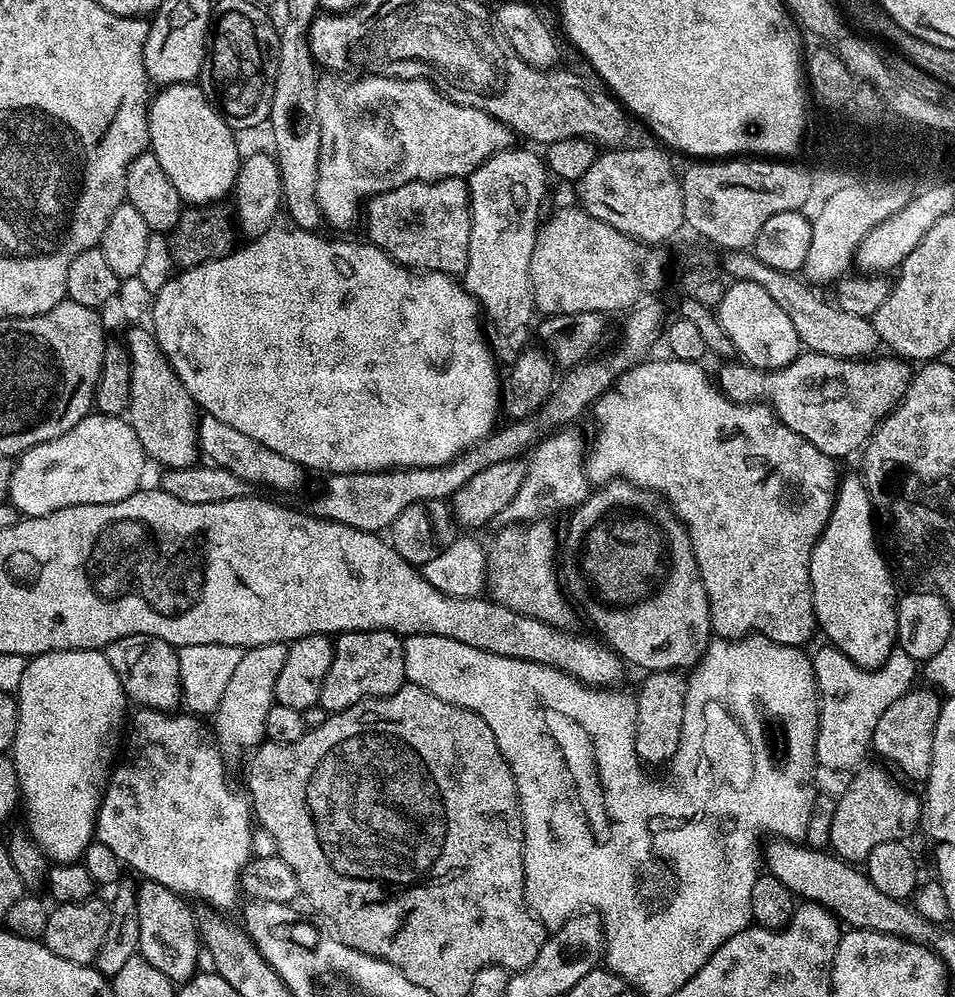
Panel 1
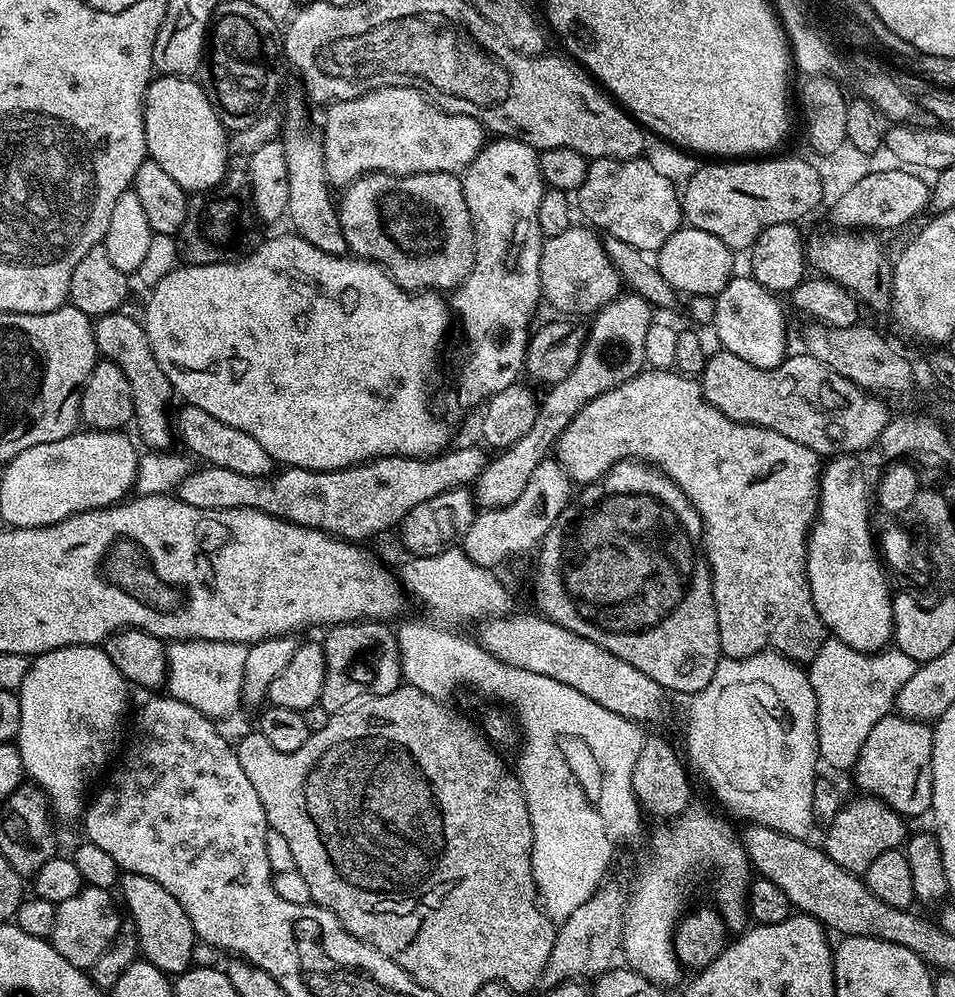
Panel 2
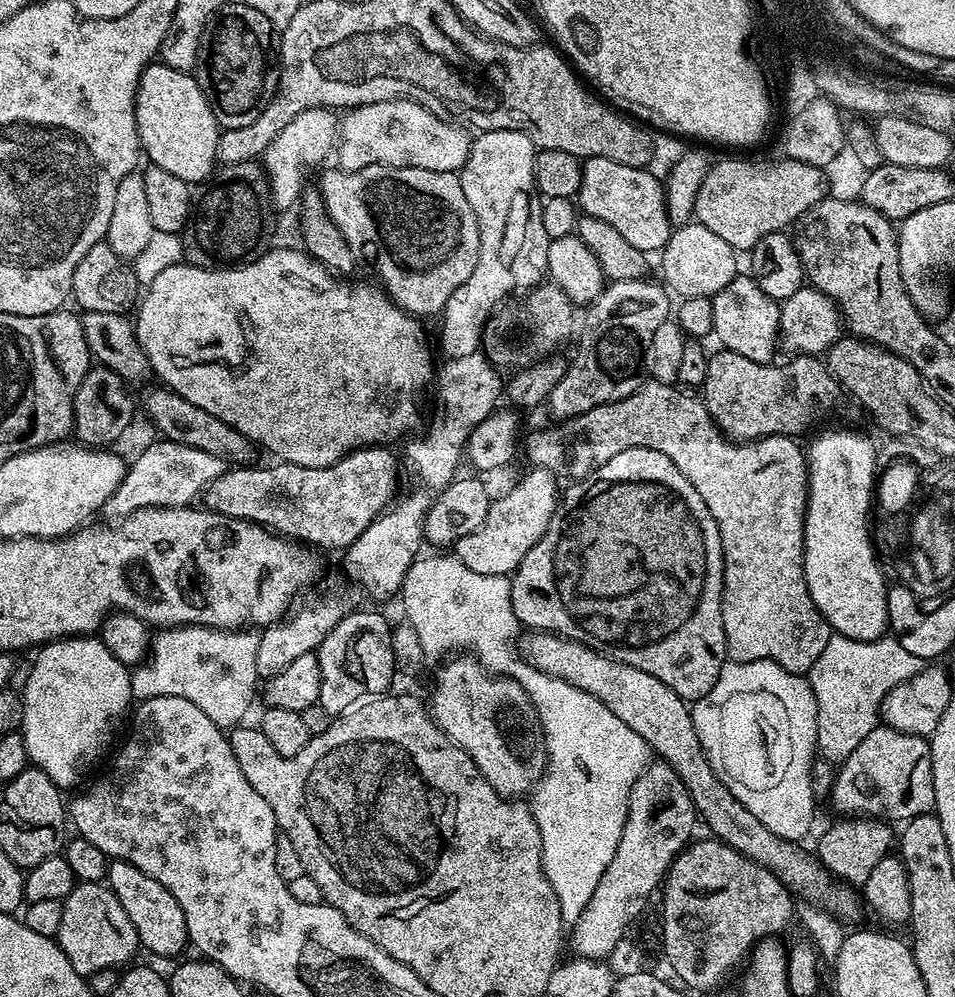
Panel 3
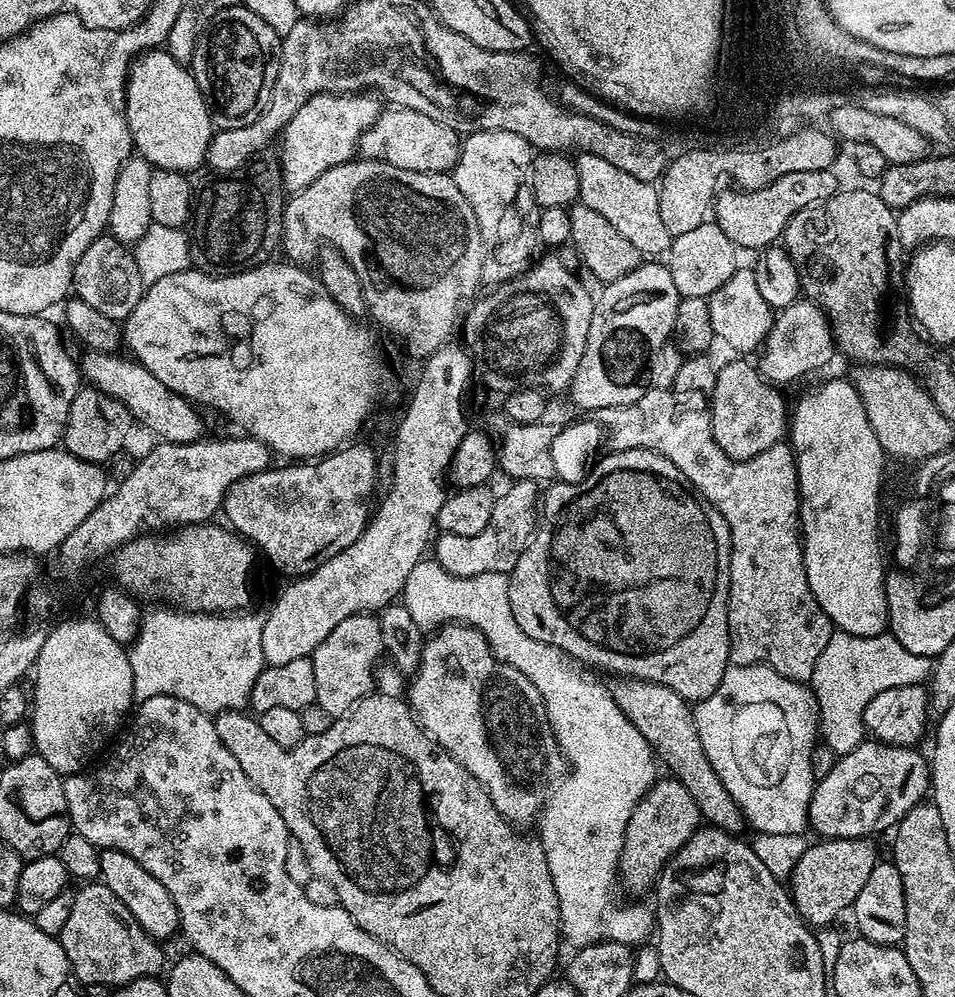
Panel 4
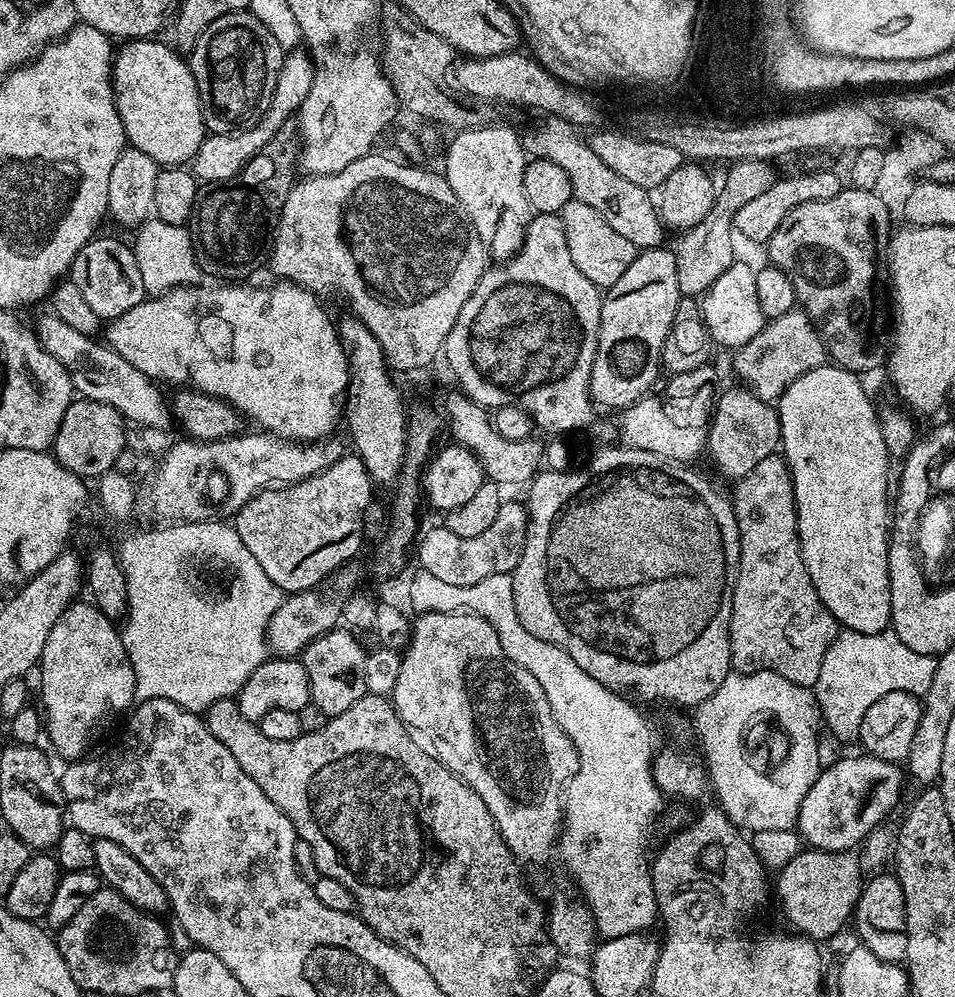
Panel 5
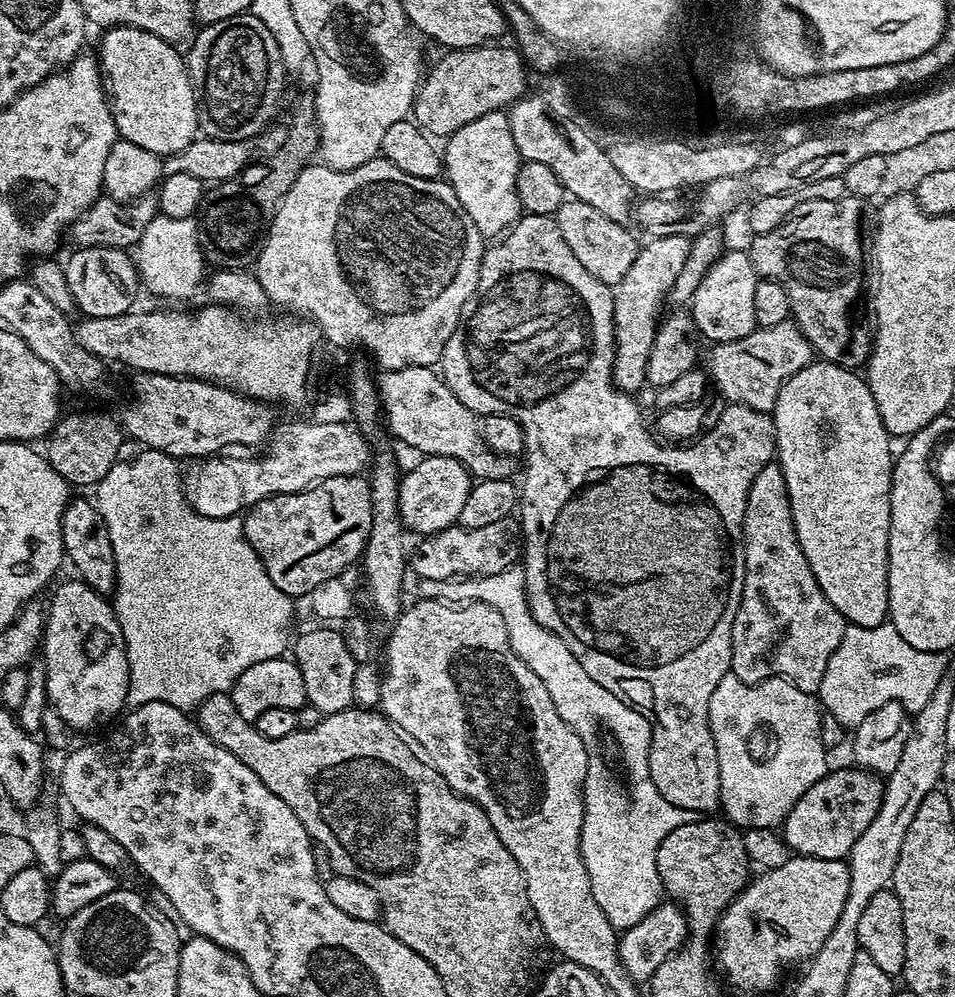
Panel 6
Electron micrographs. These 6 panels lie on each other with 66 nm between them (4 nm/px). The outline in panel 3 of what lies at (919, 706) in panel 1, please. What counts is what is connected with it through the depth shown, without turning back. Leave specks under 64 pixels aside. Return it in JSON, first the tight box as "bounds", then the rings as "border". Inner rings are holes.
{"bounds":[830,726,935,822],"border":[[[877,726],[858,742],[854,754],[839,765],[830,797],[832,808],[844,818],[875,818],[907,822],[935,809],[930,744],[925,737],[907,736],[887,726]]]}

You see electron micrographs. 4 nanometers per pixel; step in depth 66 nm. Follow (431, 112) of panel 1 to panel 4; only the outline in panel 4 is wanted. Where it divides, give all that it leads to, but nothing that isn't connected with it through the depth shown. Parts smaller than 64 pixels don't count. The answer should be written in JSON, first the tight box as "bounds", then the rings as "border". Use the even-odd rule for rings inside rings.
{"bounds":[358,106,461,173],"border":[[[392,106],[381,111],[379,118],[360,136],[358,152],[365,160],[382,160],[386,164],[393,164],[399,168],[418,168],[425,172],[451,173],[460,157],[461,143],[461,133],[455,132],[450,126],[442,122],[434,122],[434,118],[426,118],[426,114],[418,114],[418,110]]]}

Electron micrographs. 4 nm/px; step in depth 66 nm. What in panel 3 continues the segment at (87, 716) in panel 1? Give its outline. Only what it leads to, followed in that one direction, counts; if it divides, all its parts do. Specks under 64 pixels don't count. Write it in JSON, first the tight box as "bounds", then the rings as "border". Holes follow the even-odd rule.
{"bounds":[20,634,134,790],"border":[[[89,634],[87,636],[69,636],[63,640],[53,640],[41,647],[40,652],[36,656],[36,661],[30,664],[28,668],[28,677],[26,678],[26,686],[22,693],[24,697],[24,717],[22,718],[22,726],[20,731],[24,734],[24,741],[26,742],[26,754],[29,761],[35,767],[40,768],[45,774],[55,782],[61,790],[68,790],[68,788],[75,789],[80,779],[88,772],[88,767],[99,758],[104,752],[104,747],[112,740],[112,735],[116,732],[116,727],[120,724],[120,719],[129,711],[130,705],[133,703],[134,697],[132,695],[132,672],[129,665],[118,662],[118,658],[114,658],[114,654],[110,654],[110,650],[106,650],[106,646],[95,635]]]}

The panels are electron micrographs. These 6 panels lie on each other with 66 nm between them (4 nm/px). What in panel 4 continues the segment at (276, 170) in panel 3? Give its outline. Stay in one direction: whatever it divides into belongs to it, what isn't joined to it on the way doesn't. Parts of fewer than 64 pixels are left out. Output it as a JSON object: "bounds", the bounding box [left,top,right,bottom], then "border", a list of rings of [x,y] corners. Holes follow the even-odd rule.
{"bounds":[278,92,382,193],"border":[[[322,92],[319,96],[308,97],[306,106],[302,106],[284,127],[279,141],[278,167],[282,170],[285,193],[306,190],[318,174],[326,174],[326,170],[353,159],[360,146],[360,136],[380,116],[382,104],[379,103],[381,101],[372,94]]]}

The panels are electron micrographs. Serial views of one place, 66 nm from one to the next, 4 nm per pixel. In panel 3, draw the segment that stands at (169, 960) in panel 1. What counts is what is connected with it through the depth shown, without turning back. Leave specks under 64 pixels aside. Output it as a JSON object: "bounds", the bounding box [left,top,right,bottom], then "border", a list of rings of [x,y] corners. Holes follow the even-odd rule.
{"bounds":[108,860,189,956],"border":[[[112,860],[108,866],[108,889],[122,902],[122,910],[134,922],[134,930],[138,930],[141,949],[156,956],[176,956],[183,948],[189,947],[186,917],[182,914],[182,906],[174,899],[174,894],[162,886],[162,882],[154,882],[150,874],[142,874],[138,866],[130,866],[125,860]]]}

